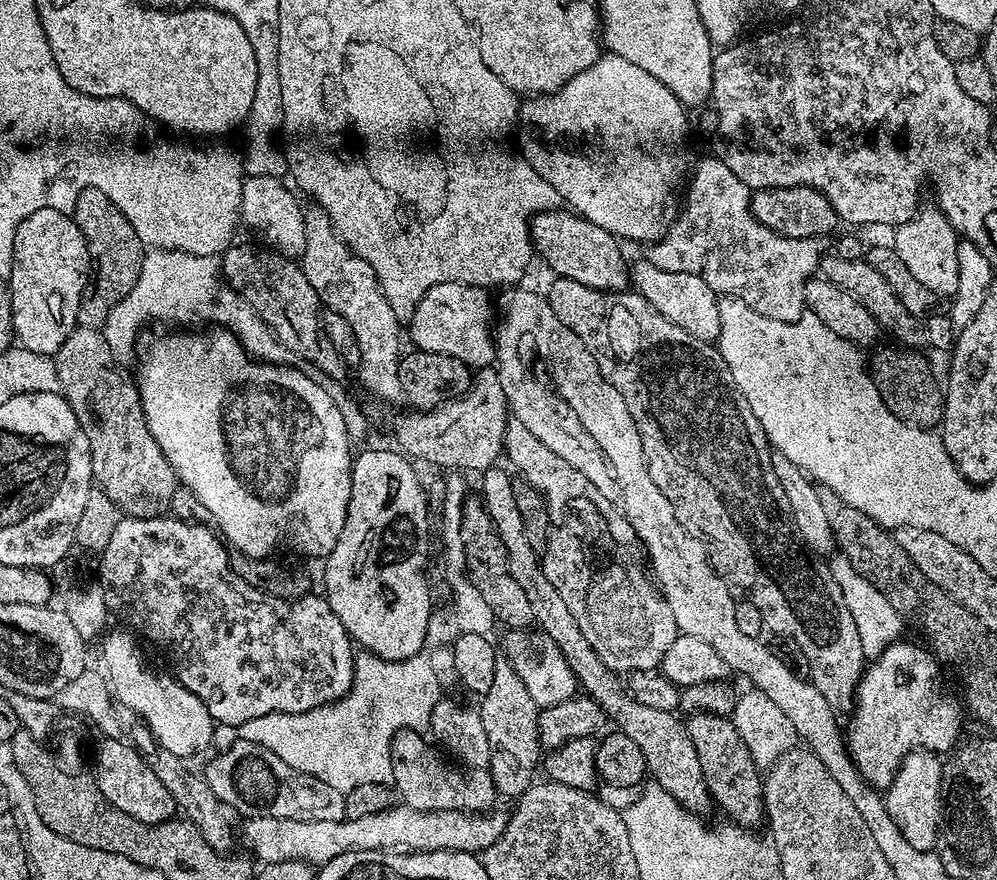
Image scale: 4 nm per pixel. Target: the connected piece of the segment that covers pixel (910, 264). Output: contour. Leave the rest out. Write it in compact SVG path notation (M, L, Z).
M921 207L905 224L901 224L895 229L894 247L898 258L902 258L906 270L918 281L925 292L933 297L951 298L956 295L956 259L958 258L956 246L958 237L950 226L950 222L940 212L939 207L931 207Z

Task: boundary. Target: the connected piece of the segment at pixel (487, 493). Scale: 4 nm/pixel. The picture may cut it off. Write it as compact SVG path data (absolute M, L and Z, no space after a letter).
M500 466L484 469L479 477L481 480L478 496L484 501L484 508L490 514L494 531L498 538L502 538L502 546L506 546L510 575L514 582L518 582L518 586L522 586L522 594L526 594L526 599L530 602L533 621L537 625L540 623L540 630L559 646L560 652L568 659L569 666L576 673L583 691L591 696L594 702L598 702L598 706L602 706L605 717L610 718L611 723L612 720L616 723L613 724L615 731L626 734L626 738L632 739L638 745L638 750L642 750L642 758L646 758L648 776L654 783L666 790L670 798L674 798L688 811L703 813L703 808L710 804L710 797L687 723L676 712L657 710L654 706L646 706L646 702L635 700L631 691L616 681L617 673L608 668L606 662L602 662L602 658L587 644L564 599L561 599L561 595L543 574L541 557L534 550L530 550L530 542L526 542L522 514L518 514L517 489L512 488L513 477L505 472Z

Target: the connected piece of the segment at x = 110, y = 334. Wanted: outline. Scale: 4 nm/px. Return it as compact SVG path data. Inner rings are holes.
M158 248L145 251L144 261L138 274L138 282L134 282L134 290L126 294L110 310L103 326L106 343L110 345L110 354L114 354L116 359L121 362L128 362L132 356L132 347L136 344L136 335L140 332L140 327L152 320L184 320L187 316L197 316L200 320L213 320L213 325L223 326L227 331L232 332L240 340L240 345L244 347L245 352L253 358L268 358L275 348L278 348L276 336L262 322L262 318L256 313L249 304L247 304L240 295L232 288L228 287L222 272L222 264L215 255L213 256L195 256L189 252L179 250L169 250L167 248Z

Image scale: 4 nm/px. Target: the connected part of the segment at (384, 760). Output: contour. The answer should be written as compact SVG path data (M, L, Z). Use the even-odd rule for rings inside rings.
M361 651L355 657L354 678L344 699L332 704L323 704L302 714L275 712L262 718L239 725L238 736L249 740L282 758L282 762L292 765L296 772L303 772L322 782L334 786L339 792L354 790L354 786L363 786L365 782L392 784L392 759L390 741L395 732L405 730L424 730L428 728L428 719L434 706L442 699L440 680L436 677L436 668L425 658L406 658L405 660L383 660L370 652Z

